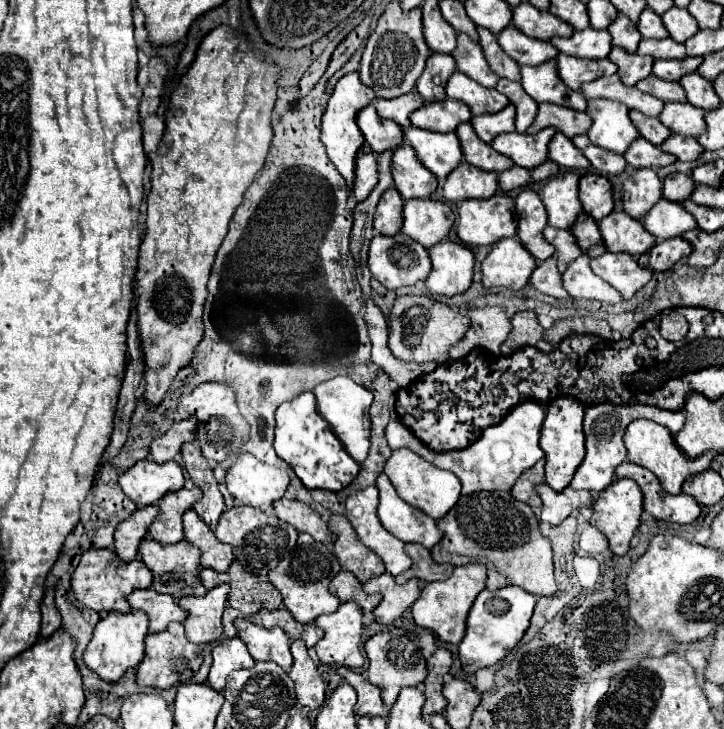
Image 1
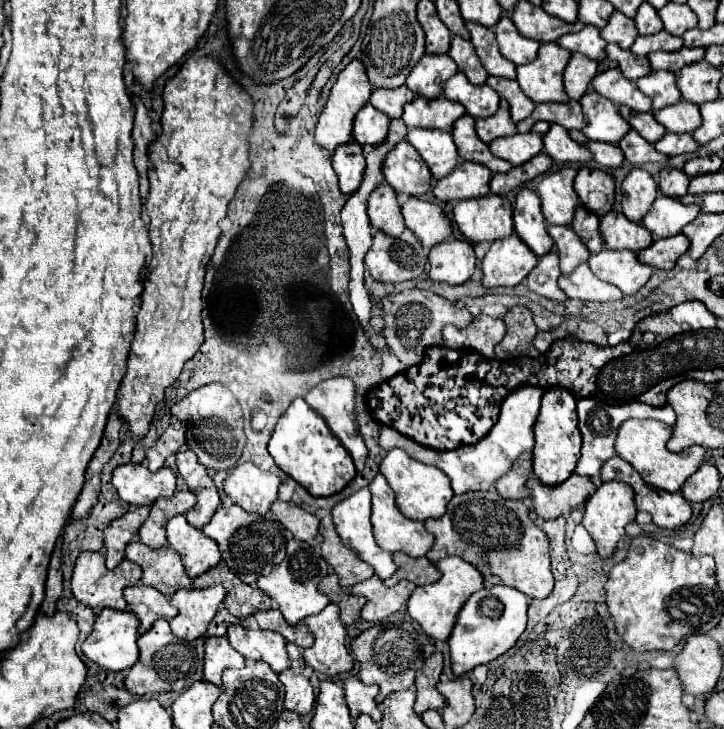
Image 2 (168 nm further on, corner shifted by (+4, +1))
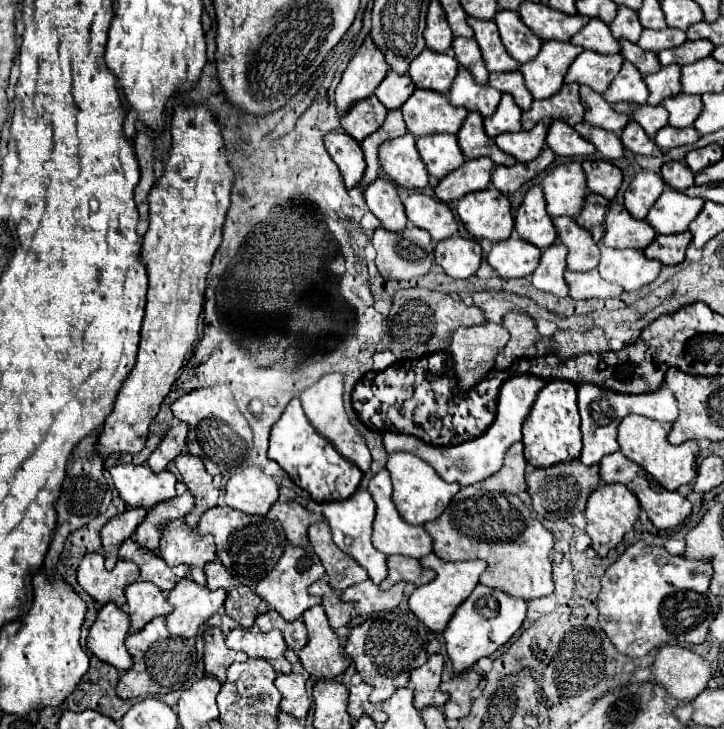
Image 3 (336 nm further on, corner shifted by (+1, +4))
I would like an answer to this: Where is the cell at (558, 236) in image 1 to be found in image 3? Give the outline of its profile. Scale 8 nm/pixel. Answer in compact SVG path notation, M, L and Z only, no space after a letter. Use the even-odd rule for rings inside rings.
M553 218L559 240L567 246L567 270L585 272L593 270L599 264L599 246L593 242L591 234L581 228L573 218Z

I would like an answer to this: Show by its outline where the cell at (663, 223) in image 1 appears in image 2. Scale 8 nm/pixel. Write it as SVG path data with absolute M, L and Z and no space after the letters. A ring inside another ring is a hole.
M660 193L652 203L650 211L646 213L646 217L642 219L642 223L652 233L654 239L672 237L682 233L682 227L692 223L698 213L700 213L700 207L696 207L694 203L684 205L678 199L666 197Z

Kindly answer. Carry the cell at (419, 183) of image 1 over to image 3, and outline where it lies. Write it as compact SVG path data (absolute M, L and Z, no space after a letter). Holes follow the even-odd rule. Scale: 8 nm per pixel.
M405 134L395 140L387 140L379 150L379 160L383 170L391 176L391 180L403 188L425 188L427 186L427 170L423 160L419 158L415 138Z

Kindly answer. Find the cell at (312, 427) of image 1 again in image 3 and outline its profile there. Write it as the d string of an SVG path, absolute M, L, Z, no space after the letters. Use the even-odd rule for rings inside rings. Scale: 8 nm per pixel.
M293 398L285 412L281 414L281 420L271 430L271 442L269 442L269 458L275 460L297 486L307 490L315 502L331 502L331 500L345 500L351 496L361 480L361 470L343 458L335 446L325 440L309 422L309 418L303 412L301 400Z

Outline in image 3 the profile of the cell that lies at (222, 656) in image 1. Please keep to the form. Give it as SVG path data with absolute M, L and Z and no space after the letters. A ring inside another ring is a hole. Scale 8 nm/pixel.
M207 628L203 634L203 642L205 642L203 652L205 674L215 676L219 682L225 682L225 670L229 668L231 662L245 662L249 658L243 652L227 648L223 632L219 628Z

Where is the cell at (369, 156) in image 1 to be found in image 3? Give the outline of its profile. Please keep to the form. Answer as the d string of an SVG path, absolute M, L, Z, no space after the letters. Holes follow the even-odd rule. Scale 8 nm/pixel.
M331 132L325 136L325 148L333 162L339 166L347 190L355 188L365 172L365 158L359 142L343 132Z

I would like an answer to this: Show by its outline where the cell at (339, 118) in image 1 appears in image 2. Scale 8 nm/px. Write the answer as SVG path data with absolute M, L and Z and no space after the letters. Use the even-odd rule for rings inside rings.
M352 59L344 71L338 75L332 91L330 91L330 97L328 97L328 103L318 119L318 125L316 125L316 143L322 145L324 149L328 149L330 153L342 145L342 143L348 143L350 141L350 131L352 131L352 121L354 121L354 115L370 101L370 93L372 93L372 85L368 83L368 75L364 71L364 65L360 63L360 59Z

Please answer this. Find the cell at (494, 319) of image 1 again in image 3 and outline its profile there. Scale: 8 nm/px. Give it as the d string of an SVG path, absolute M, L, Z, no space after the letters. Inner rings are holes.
M485 322L471 328L457 328L451 340L451 354L461 388L475 386L495 366L497 354L509 342L503 324Z

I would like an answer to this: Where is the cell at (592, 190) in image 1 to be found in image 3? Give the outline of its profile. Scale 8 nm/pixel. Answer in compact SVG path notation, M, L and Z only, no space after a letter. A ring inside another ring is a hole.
M585 160L583 170L587 176L587 188L607 200L613 200L621 186L621 170L605 160Z

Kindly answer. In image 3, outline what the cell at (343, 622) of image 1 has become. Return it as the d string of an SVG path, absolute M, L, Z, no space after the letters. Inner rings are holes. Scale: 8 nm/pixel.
M323 606L309 608L303 614L303 622L309 630L309 642L303 650L299 650L299 660L303 668L311 676L321 680L329 680L343 674L349 668L351 660L343 654L341 642L335 630L329 626Z

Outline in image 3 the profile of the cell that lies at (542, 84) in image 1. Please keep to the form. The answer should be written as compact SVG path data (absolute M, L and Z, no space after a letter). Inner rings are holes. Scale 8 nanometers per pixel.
M543 42L537 58L519 68L533 98L543 100L559 92L567 68L581 52L583 48L571 42Z

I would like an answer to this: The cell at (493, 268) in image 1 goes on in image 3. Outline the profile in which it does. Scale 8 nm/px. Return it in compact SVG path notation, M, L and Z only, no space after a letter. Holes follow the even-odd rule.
M517 236L495 242L487 254L487 262L497 270L501 278L523 278L529 276L541 258L541 250Z

